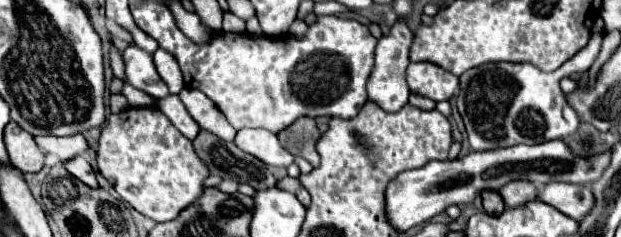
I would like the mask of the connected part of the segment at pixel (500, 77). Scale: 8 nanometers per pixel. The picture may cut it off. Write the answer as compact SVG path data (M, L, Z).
M594 31L588 45L552 73L544 73L530 63L486 63L466 71L460 77L456 107L464 119L470 147L474 151L488 151L518 143L536 145L572 135L580 125L580 117L568 105L560 89L560 79L578 71L588 71L600 53L602 39L604 33Z

